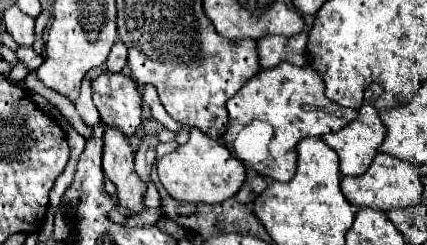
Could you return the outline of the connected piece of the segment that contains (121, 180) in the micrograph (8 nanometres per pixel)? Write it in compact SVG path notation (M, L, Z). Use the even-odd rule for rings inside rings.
M106 127L102 163L104 175L116 185L118 205L124 207L130 215L146 211L146 183L134 169L134 151L130 149L128 139L122 135L122 131L116 131L114 127Z

